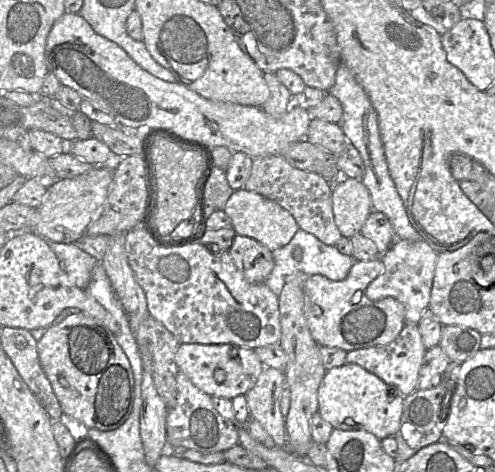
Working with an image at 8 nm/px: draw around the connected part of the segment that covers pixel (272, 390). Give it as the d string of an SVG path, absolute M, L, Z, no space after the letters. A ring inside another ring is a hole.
M265 367L256 384L246 394L250 418L264 427L278 447L287 447L285 417L280 407L285 387L285 372Z

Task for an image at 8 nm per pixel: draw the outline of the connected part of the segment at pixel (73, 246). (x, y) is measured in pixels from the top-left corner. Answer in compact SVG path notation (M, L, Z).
M48 239L45 241L55 253L69 280L75 286L86 289L94 267L101 262L84 252L77 243L57 243Z

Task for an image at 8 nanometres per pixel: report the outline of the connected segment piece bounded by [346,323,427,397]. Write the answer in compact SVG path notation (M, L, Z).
M406 323L397 338L391 343L348 352L348 364L357 364L368 372L376 375L388 385L388 389L395 389L403 397L411 395L417 390L420 369L427 353L423 344L418 325Z

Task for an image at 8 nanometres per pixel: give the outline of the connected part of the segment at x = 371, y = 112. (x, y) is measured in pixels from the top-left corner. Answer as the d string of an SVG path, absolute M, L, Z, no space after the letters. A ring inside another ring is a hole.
M340 64L336 73L335 83L328 93L335 96L342 104L343 115L338 124L341 126L347 140L357 148L361 155L365 168L361 181L370 192L373 209L382 212L388 217L396 238L409 241L421 240L420 234L415 230L408 218L405 205L389 173L377 112L362 85L344 64Z

